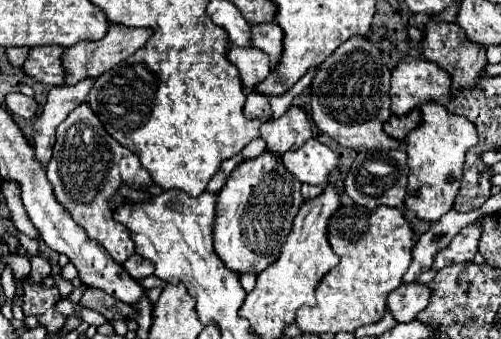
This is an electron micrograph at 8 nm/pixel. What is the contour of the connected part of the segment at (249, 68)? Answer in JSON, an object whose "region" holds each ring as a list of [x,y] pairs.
{"region":[[[229,43],[227,59],[239,69],[245,89],[253,89],[259,81],[263,81],[271,73],[269,57],[265,57],[265,53],[261,53],[261,49],[253,49],[253,47],[241,49],[241,47]]]}

